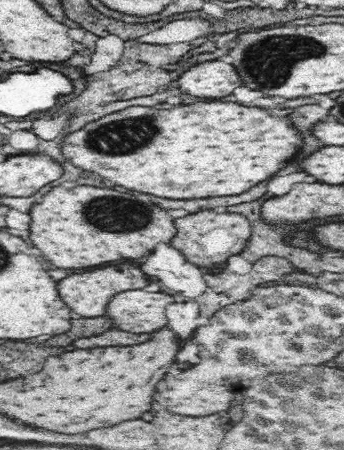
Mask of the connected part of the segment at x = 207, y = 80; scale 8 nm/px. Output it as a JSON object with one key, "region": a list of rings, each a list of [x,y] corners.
{"region":[[[205,61],[183,71],[177,79],[177,85],[187,95],[215,99],[231,95],[241,81],[231,65],[221,61]]]}

